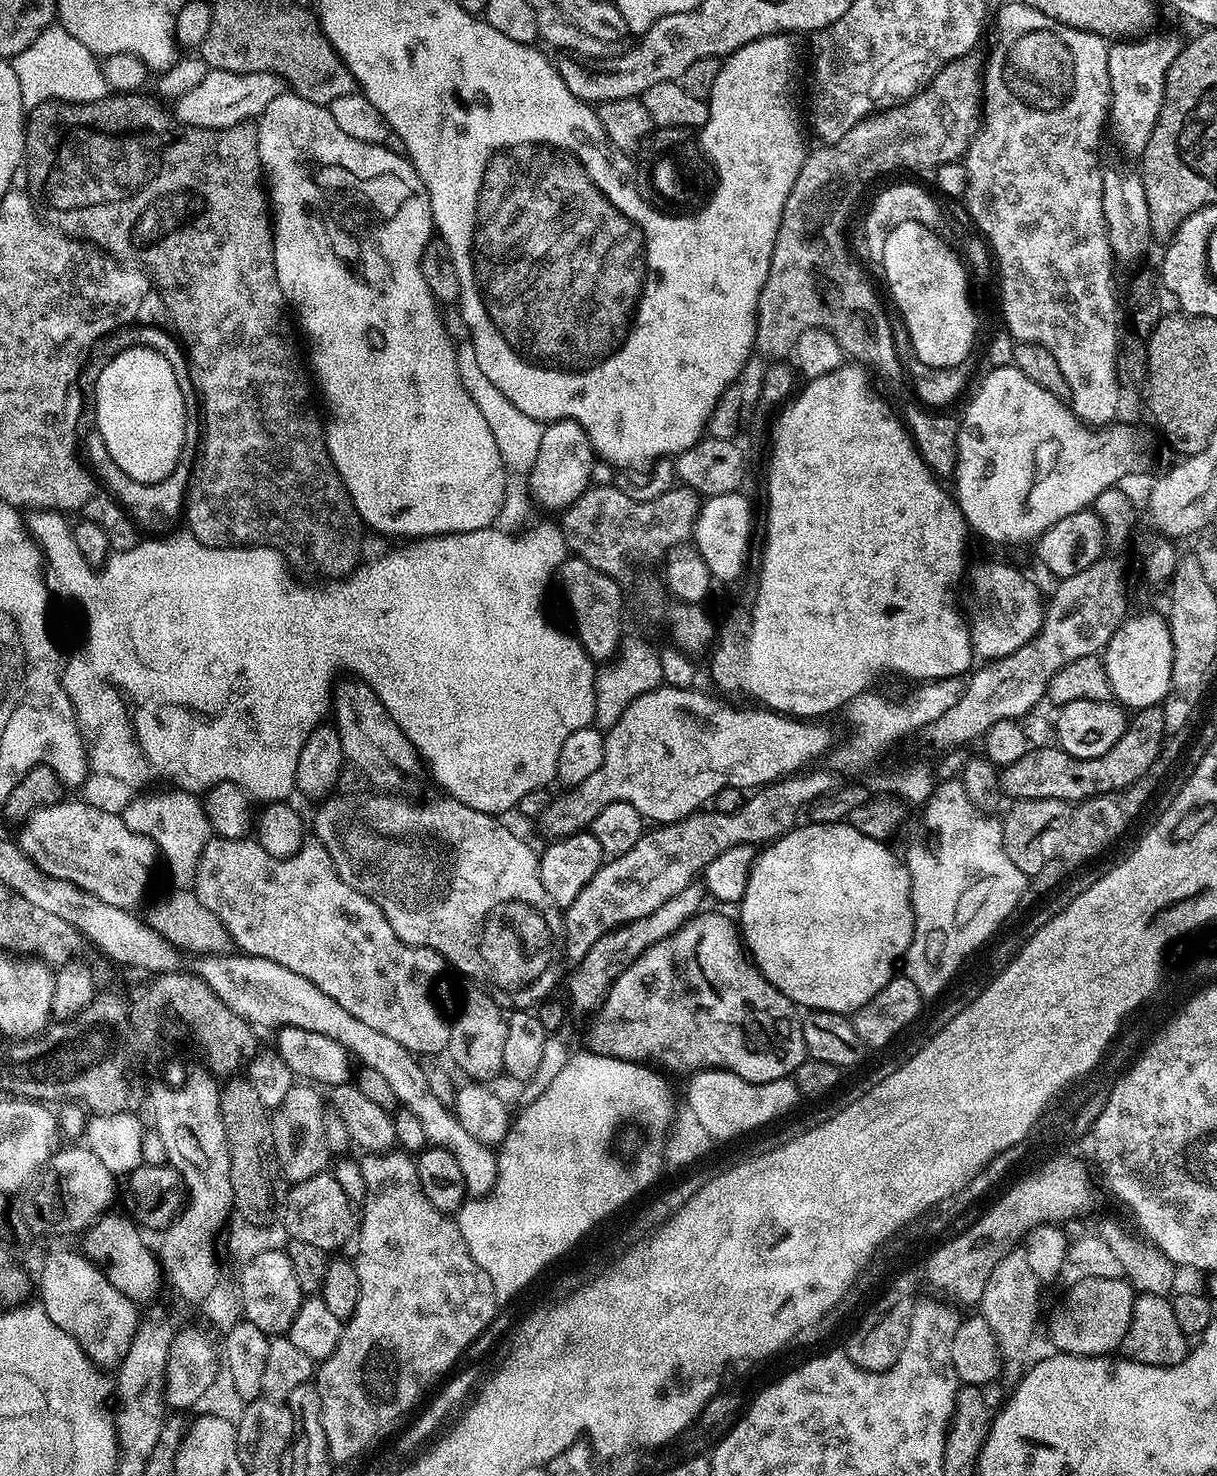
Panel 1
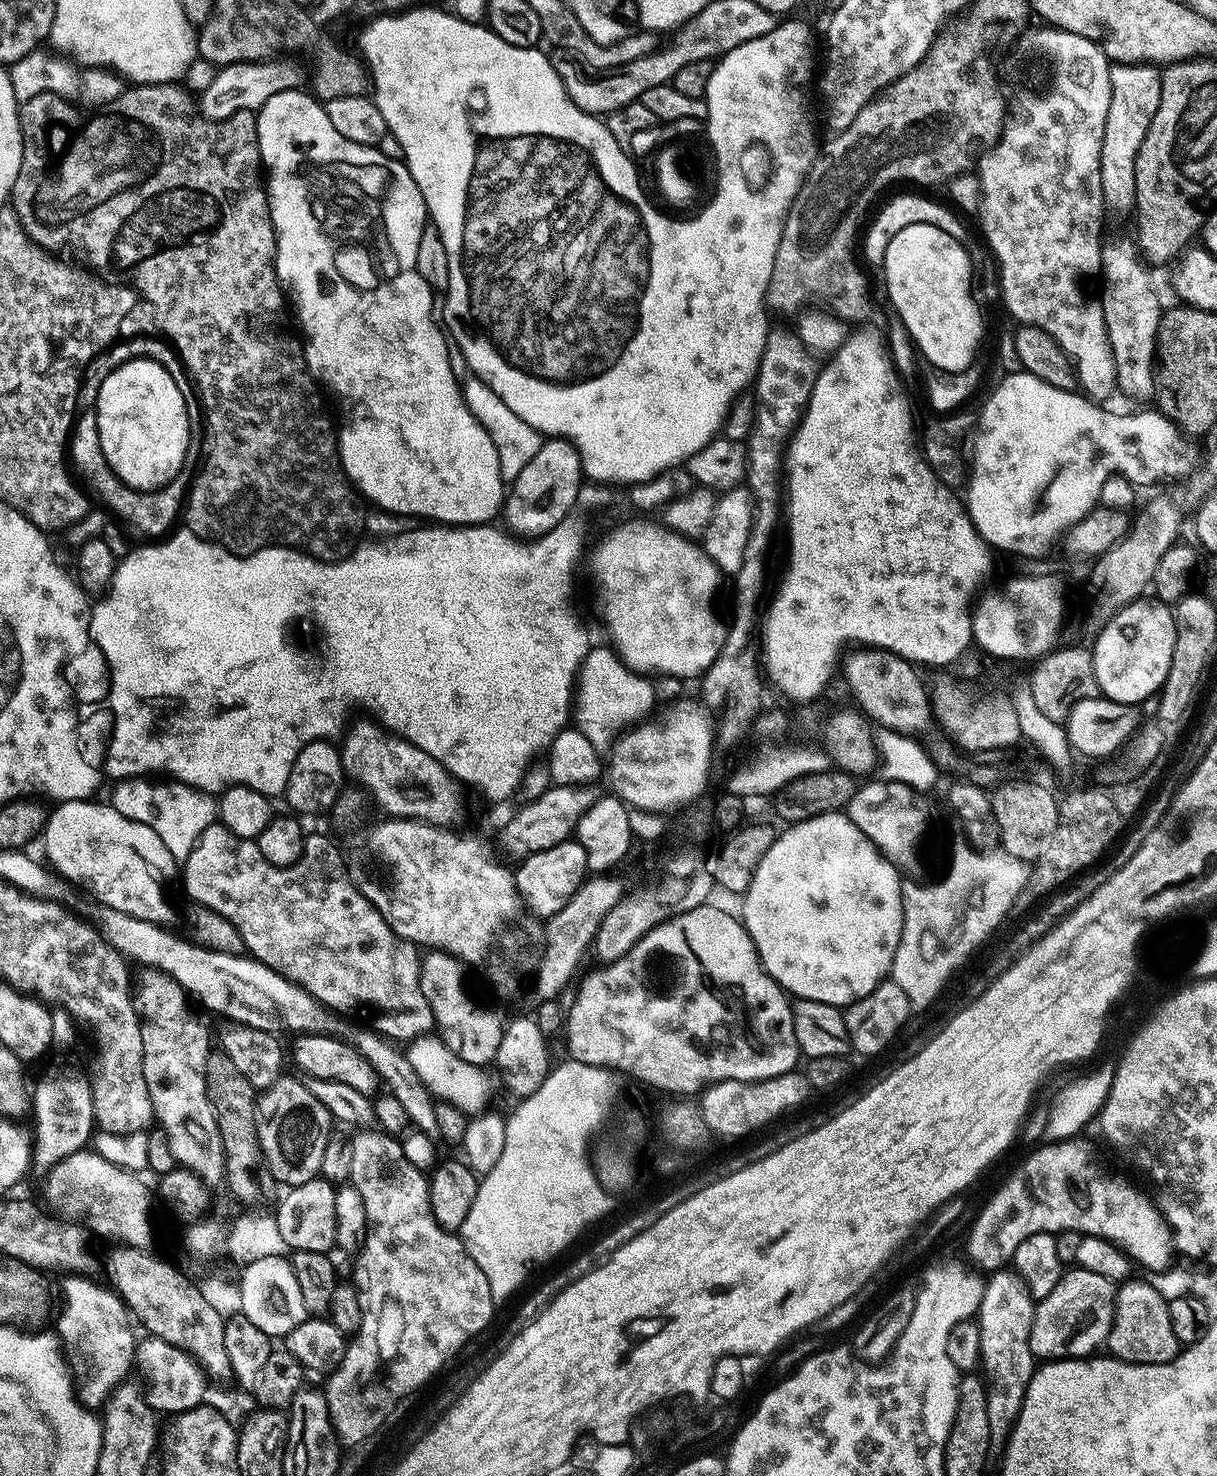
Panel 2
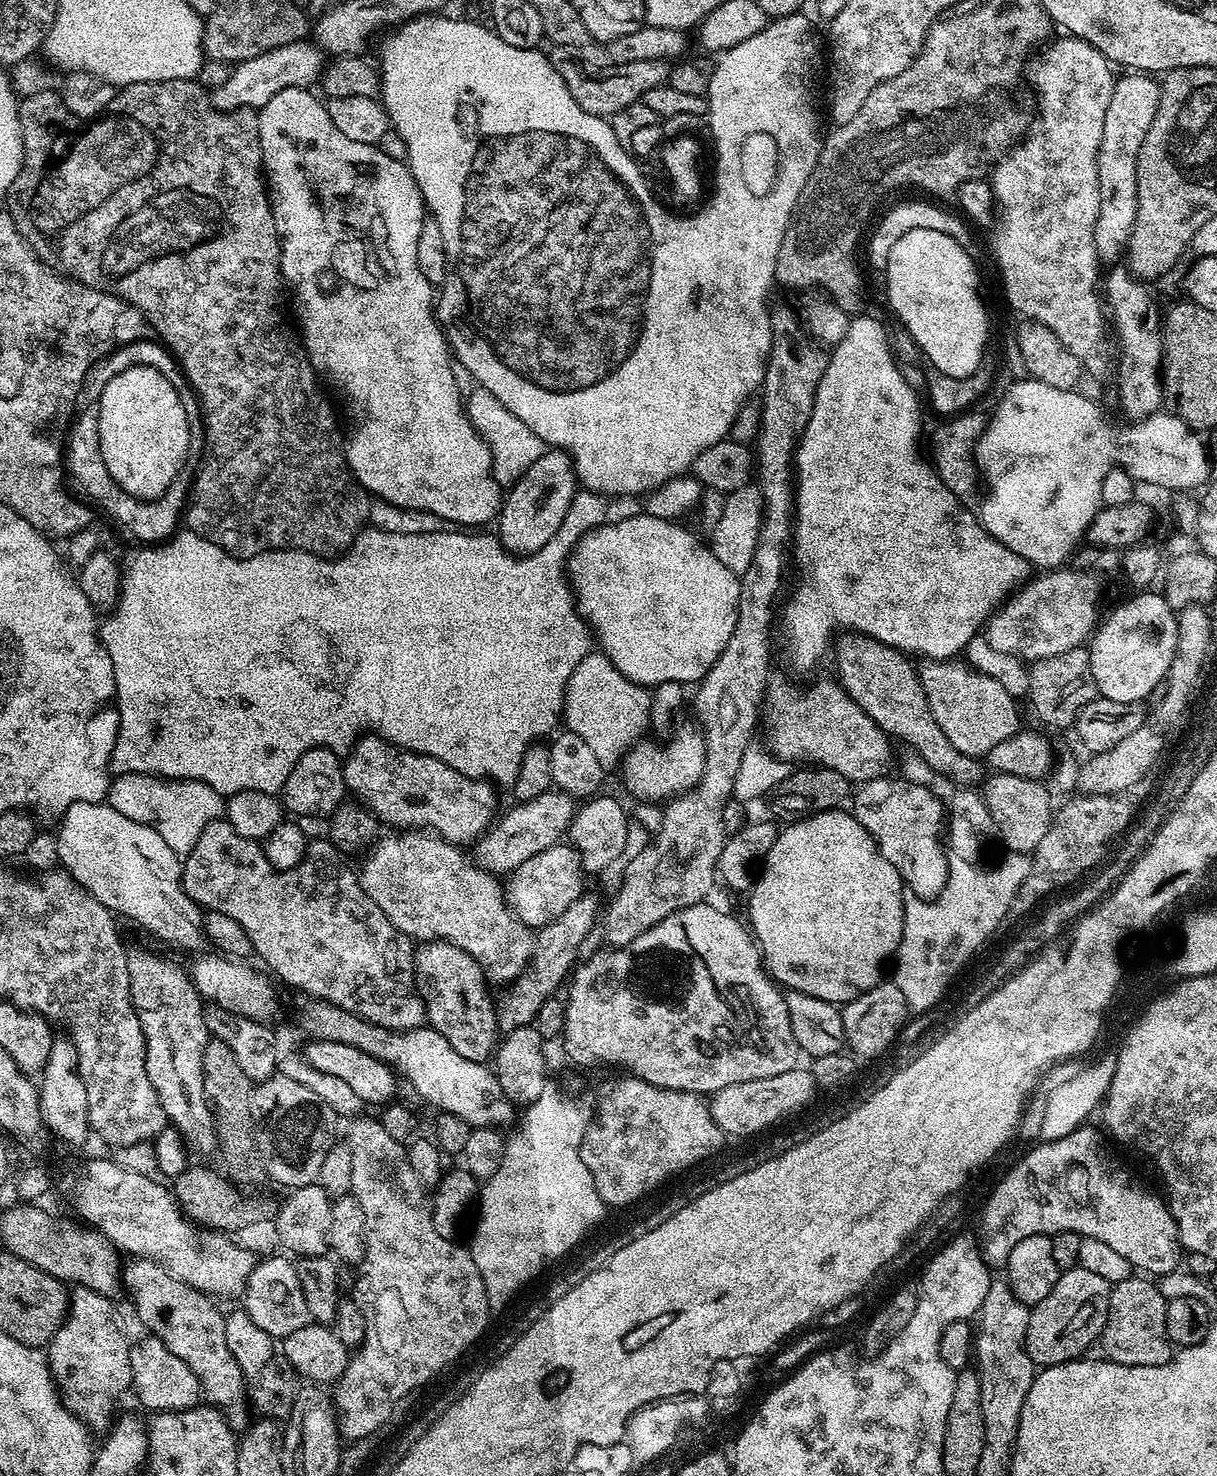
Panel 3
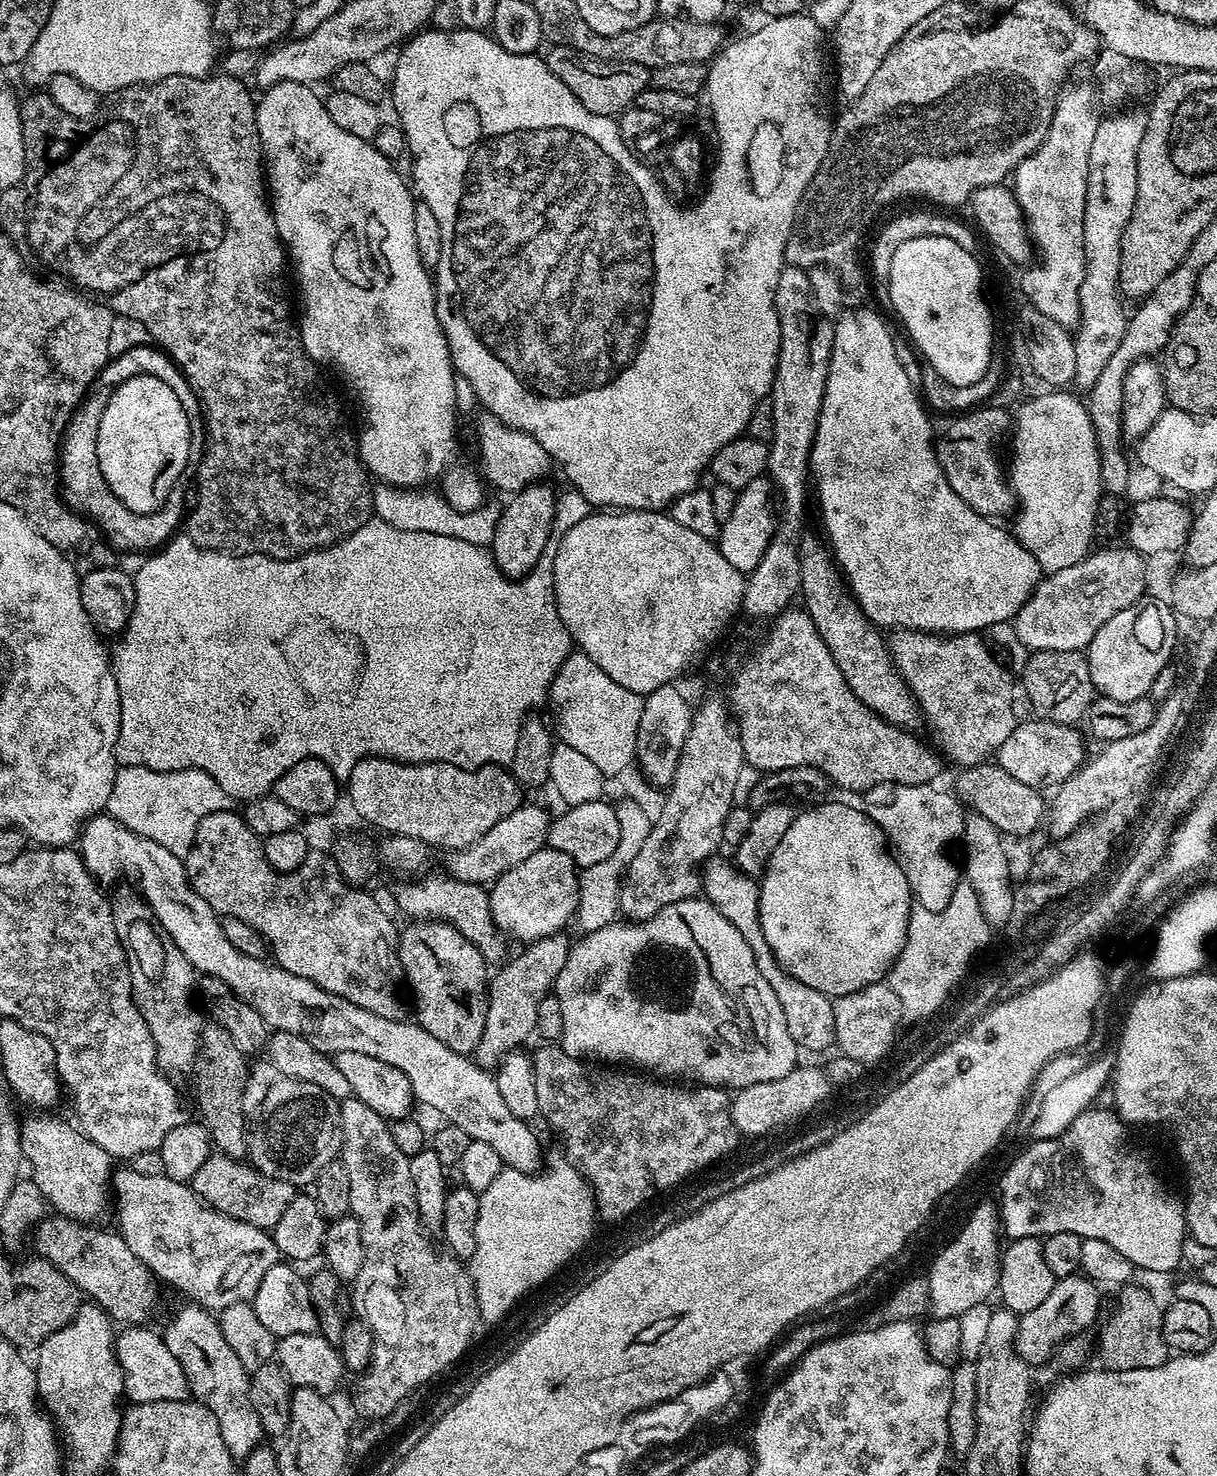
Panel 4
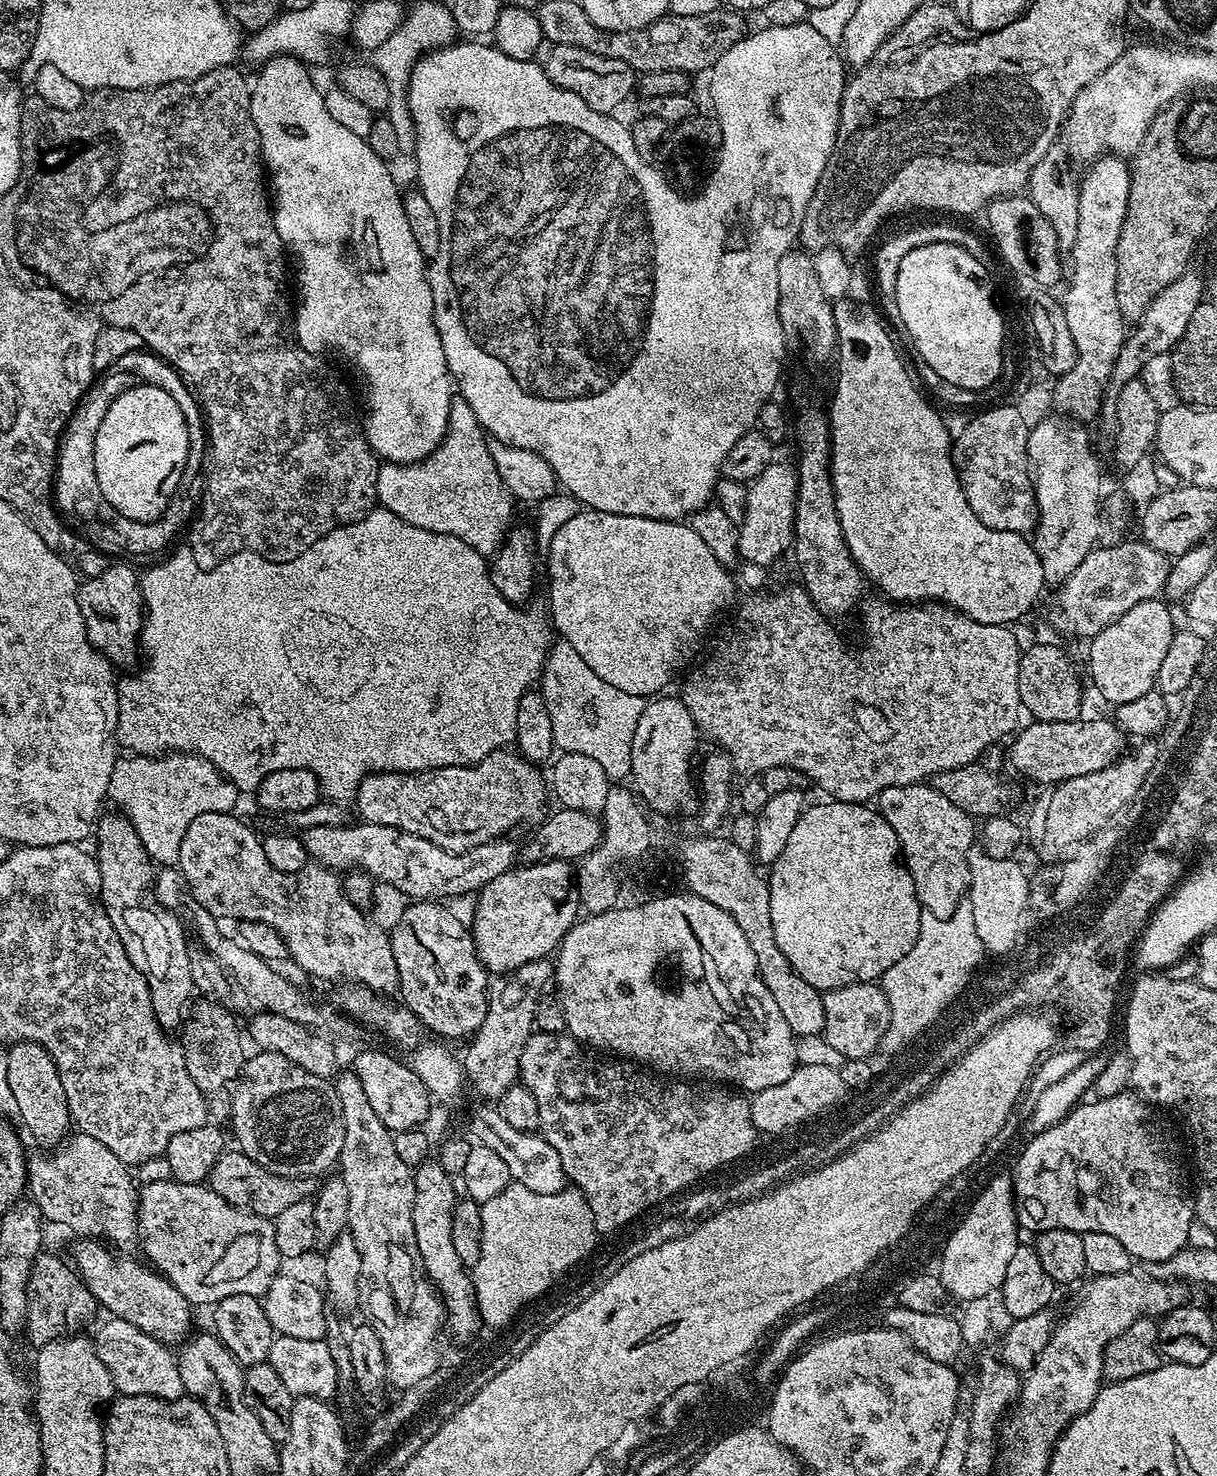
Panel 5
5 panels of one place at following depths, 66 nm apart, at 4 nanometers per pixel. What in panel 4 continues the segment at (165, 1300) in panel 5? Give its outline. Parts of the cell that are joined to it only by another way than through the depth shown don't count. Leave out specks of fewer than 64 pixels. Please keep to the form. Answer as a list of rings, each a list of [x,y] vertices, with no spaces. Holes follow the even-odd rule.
[[[49,1215],[35,1225],[35,1255],[39,1259],[48,1260],[54,1266],[58,1266],[58,1270],[62,1270],[62,1274],[66,1274],[66,1278],[70,1278],[70,1282],[74,1282],[76,1289],[91,1303],[97,1304],[100,1309],[108,1313],[113,1321],[120,1323],[121,1320],[121,1325],[124,1326],[143,1325],[147,1321],[144,1319],[155,1310],[156,1303],[160,1300],[160,1292],[156,1289],[158,1281],[152,1275],[152,1271],[144,1265],[142,1258],[138,1258],[138,1254],[134,1254],[134,1250],[130,1250],[130,1246],[126,1246],[126,1242],[120,1237],[119,1231],[107,1232],[104,1228],[96,1227],[100,1226],[80,1223],[62,1215]]]

